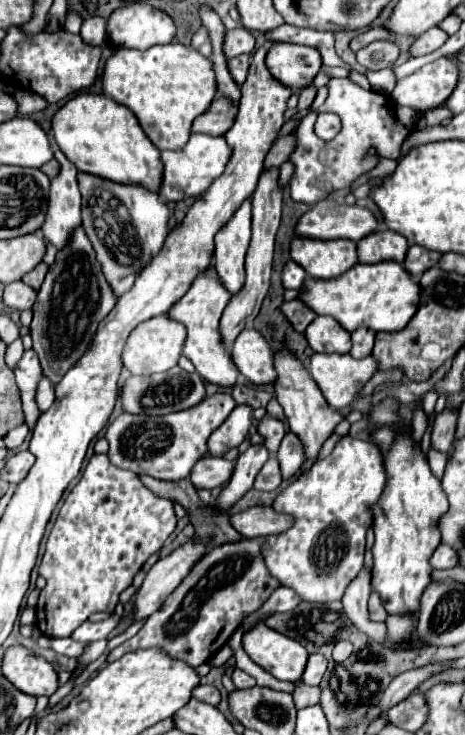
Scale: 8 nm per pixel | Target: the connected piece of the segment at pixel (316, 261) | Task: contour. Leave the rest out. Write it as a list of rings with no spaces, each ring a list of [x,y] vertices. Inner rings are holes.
[[[293,239],[291,257],[313,279],[335,279],[357,265],[357,243],[347,239]]]

